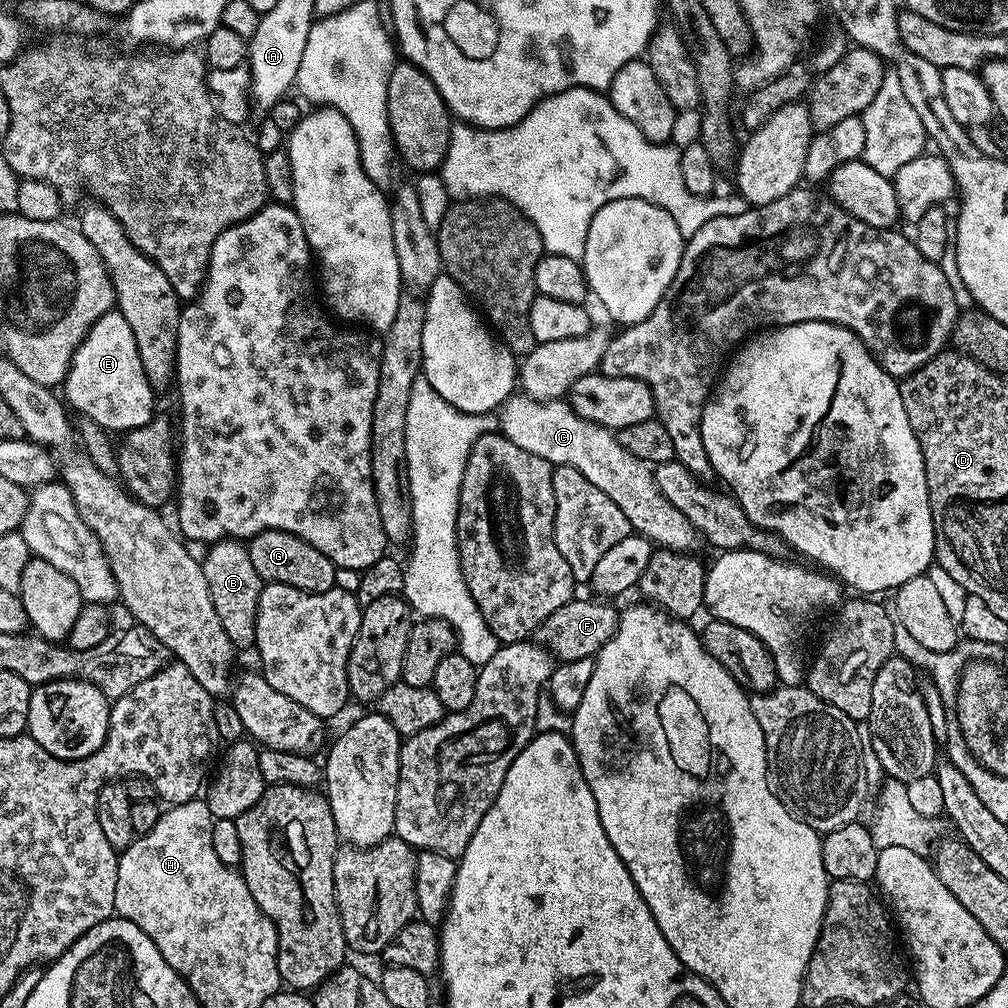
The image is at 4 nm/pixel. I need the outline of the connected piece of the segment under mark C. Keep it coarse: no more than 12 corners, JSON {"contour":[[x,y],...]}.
{"contour":[[509,396],[499,431],[578,470],[635,535],[687,553],[696,527],[613,429],[563,399]]}

